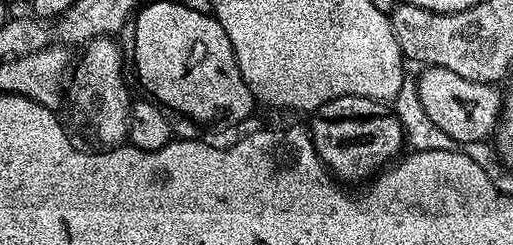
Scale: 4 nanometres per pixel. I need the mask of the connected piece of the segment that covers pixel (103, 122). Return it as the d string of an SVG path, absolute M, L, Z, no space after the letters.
M109 37L93 39L84 44L81 60L76 60L67 87L67 107L73 110L73 119L82 123L101 145L121 145L129 133L131 98L125 88L125 71L121 68L121 51Z

